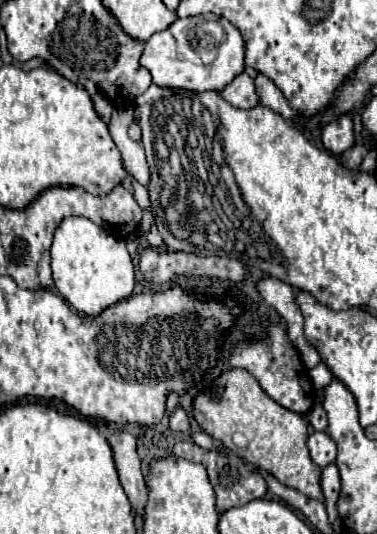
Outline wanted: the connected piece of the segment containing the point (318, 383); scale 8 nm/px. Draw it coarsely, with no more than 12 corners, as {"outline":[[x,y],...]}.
{"outline":[[324,362],[310,370],[316,388],[324,388],[332,380],[332,372]]}

